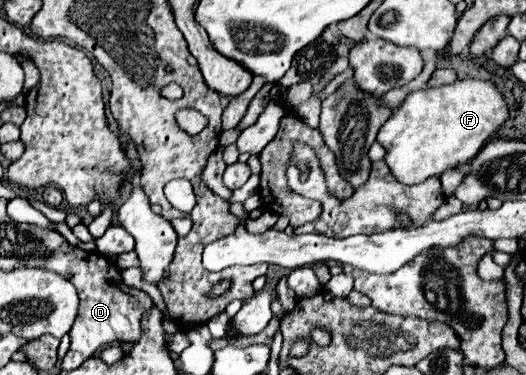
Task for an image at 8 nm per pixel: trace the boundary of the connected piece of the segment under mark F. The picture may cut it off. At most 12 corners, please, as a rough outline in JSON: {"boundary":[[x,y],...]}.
{"boundary":[[493,82],[411,92],[379,128],[395,180],[469,162],[507,116]]}

